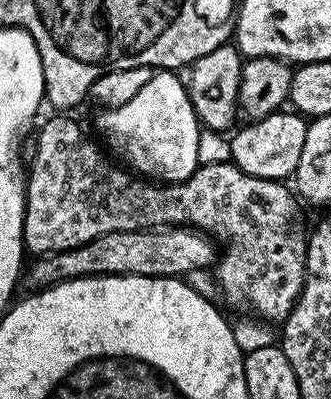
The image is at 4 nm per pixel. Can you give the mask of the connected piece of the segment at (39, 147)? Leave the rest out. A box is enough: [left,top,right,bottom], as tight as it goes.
[24,116,308,324]

